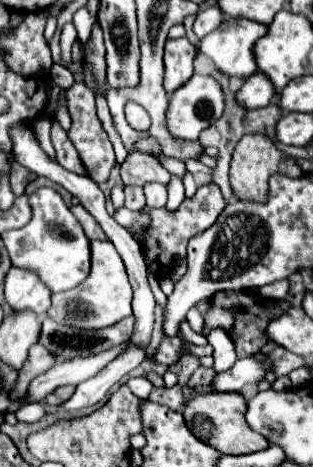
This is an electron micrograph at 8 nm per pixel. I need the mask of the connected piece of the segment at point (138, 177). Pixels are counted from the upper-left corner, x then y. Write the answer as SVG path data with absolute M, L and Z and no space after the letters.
M133 151L121 165L121 179L125 185L143 185L147 181L169 183L169 173L153 155Z

